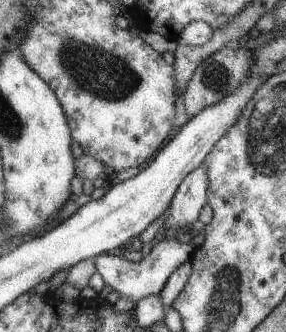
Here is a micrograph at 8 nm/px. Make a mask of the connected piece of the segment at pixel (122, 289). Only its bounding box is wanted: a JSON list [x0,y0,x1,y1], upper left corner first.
[94,238,193,306]

